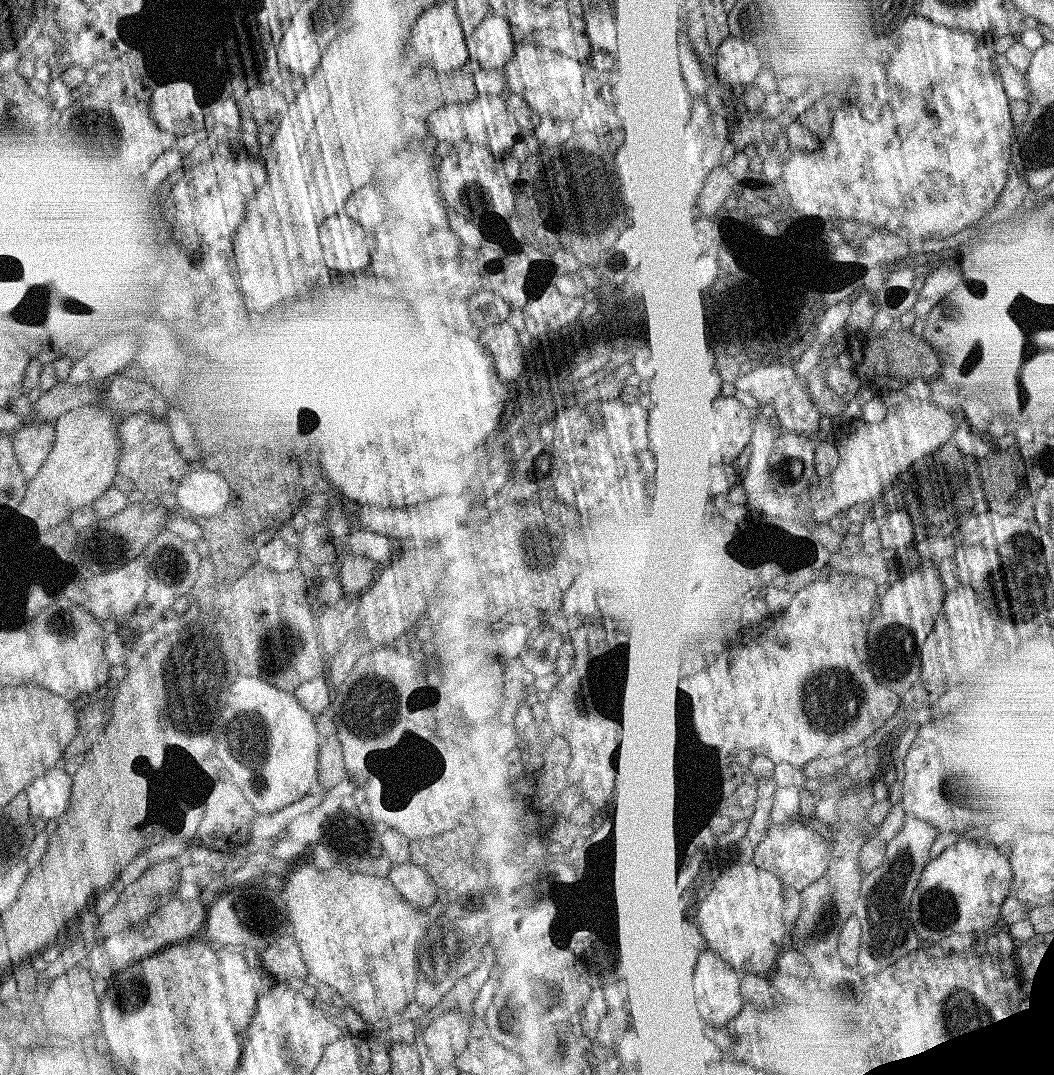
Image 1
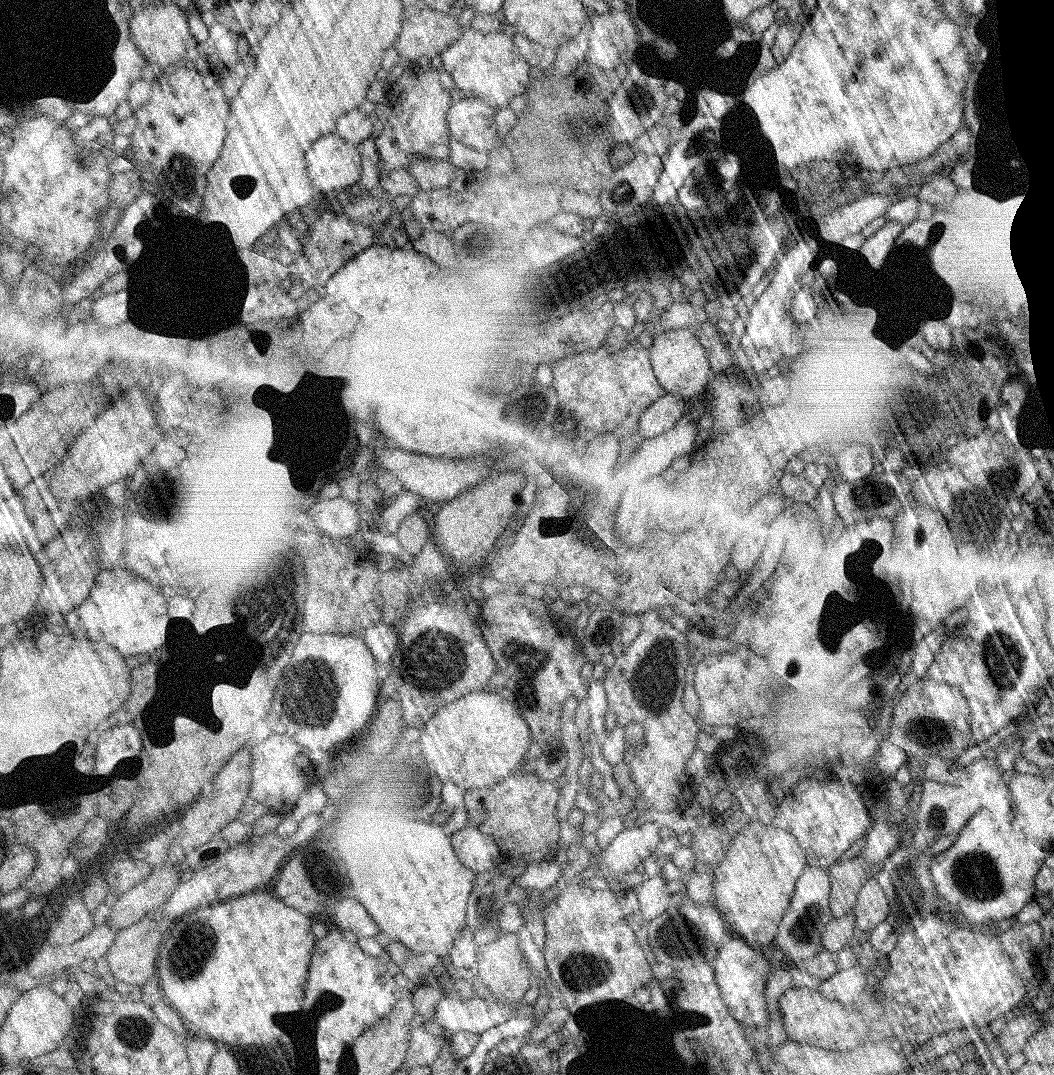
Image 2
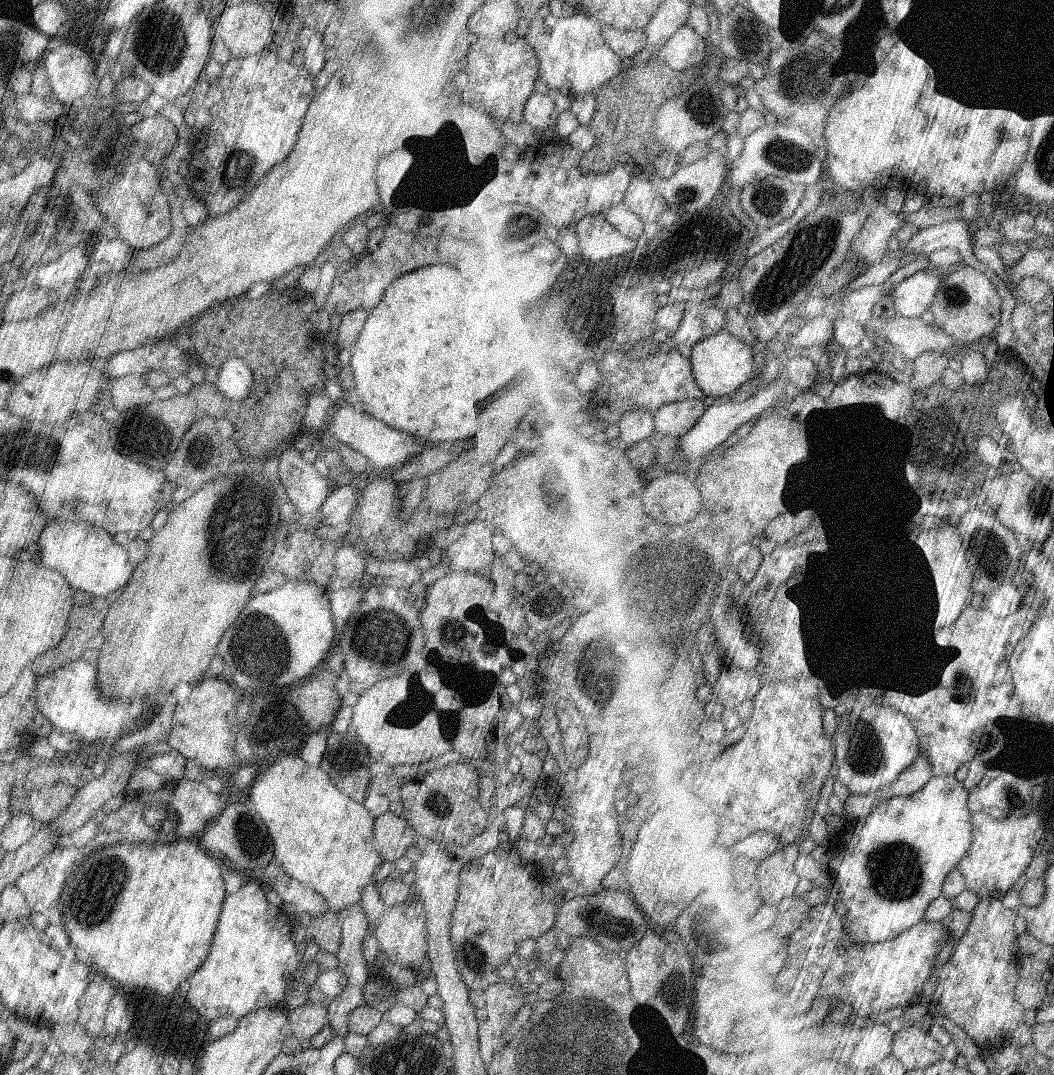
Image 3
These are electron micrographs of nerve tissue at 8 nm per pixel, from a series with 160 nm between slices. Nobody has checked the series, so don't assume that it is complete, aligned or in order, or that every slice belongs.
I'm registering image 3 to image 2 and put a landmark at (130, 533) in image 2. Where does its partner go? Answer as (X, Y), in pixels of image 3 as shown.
(101, 467)

